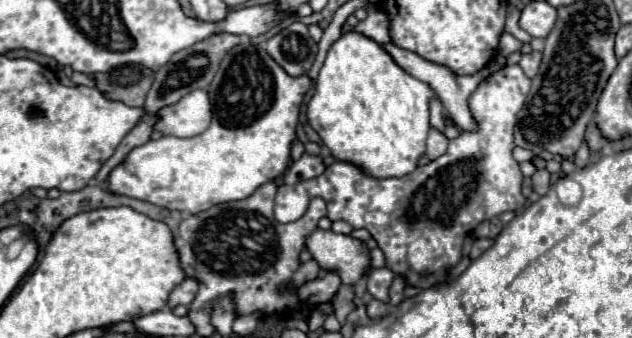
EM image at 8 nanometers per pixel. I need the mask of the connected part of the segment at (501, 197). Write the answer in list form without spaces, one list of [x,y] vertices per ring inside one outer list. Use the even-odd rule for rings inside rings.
[[[518,65],[502,67],[486,83],[480,83],[470,97],[470,109],[480,131],[462,131],[450,141],[442,157],[424,167],[416,167],[406,177],[385,179],[368,177],[350,163],[334,161],[320,177],[296,185],[280,185],[274,197],[274,217],[280,223],[296,221],[306,213],[310,199],[322,197],[328,205],[328,219],[342,219],[354,229],[366,227],[384,251],[386,267],[404,275],[408,285],[428,289],[446,281],[446,267],[454,267],[462,257],[464,235],[474,231],[484,219],[492,219],[504,211],[520,211],[526,205],[520,191],[522,173],[512,157],[512,131],[530,83]],[[394,203],[405,203],[404,212],[394,212]],[[366,213],[384,213],[390,221],[386,225],[374,225],[366,221]]]

